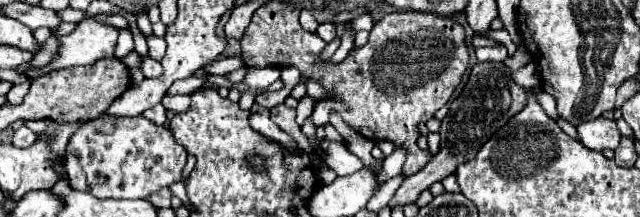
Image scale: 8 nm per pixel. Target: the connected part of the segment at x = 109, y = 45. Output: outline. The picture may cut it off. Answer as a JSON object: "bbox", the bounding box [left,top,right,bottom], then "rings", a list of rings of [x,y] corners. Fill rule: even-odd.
{"bbox":[29,19,117,79],"rings":[[[93,19],[81,21],[77,29],[65,37],[59,37],[59,47],[55,57],[43,67],[29,67],[29,79],[49,75],[57,69],[67,69],[75,65],[93,65],[99,59],[115,57],[117,29],[97,23]]]}

